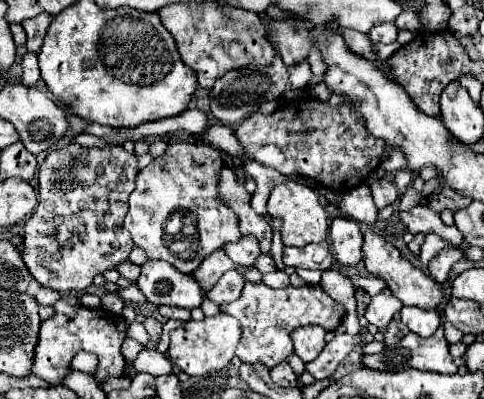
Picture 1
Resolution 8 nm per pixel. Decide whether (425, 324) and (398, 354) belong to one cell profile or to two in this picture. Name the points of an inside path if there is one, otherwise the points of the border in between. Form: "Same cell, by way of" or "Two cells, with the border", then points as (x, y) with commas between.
Two cells, with the border (411, 331), (418, 334), (418, 336), (427, 338), (428, 336), (434, 334), (434, 332), (436, 332), (436, 330), (439, 327), (441, 327)

